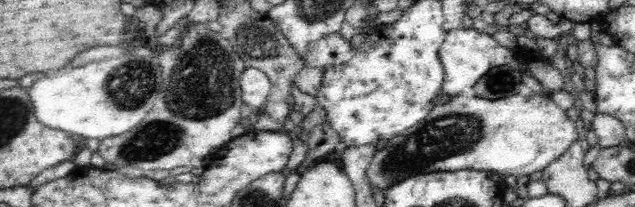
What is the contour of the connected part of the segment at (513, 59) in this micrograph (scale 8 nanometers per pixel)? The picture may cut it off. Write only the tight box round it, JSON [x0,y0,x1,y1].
[439,27,548,96]

